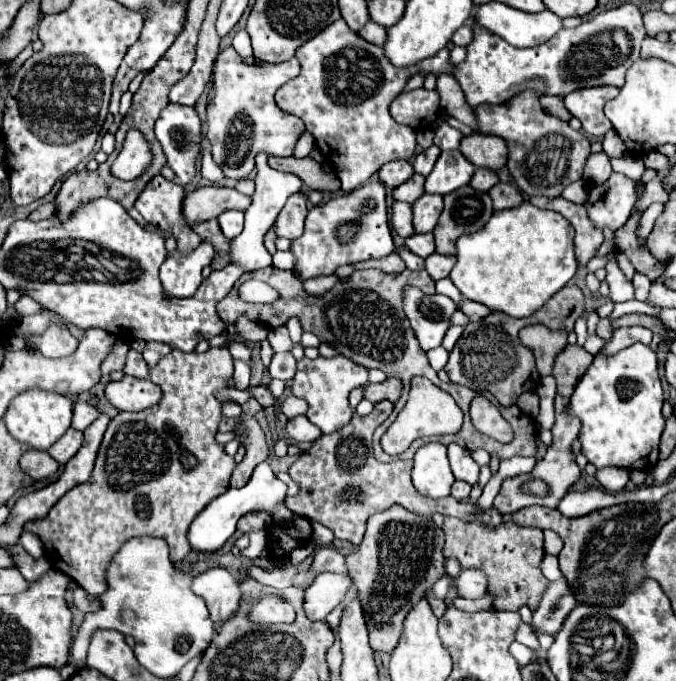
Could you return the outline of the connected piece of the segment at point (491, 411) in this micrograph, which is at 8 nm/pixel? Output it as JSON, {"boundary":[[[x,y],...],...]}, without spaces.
{"boundary":[[[483,396],[473,398],[471,420],[479,432],[489,434],[491,438],[495,438],[499,442],[511,442],[513,440],[511,426],[505,424],[505,418],[499,414],[499,410]]]}

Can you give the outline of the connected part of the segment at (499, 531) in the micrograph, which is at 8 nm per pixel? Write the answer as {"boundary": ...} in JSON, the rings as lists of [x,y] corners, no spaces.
{"boundary":[[[445,516],[443,522],[443,534],[445,534],[445,546],[443,546],[443,556],[445,558],[457,558],[461,562],[463,568],[479,568],[487,574],[489,578],[489,586],[487,592],[493,596],[493,610],[519,610],[521,606],[529,606],[531,610],[537,610],[543,592],[547,590],[549,580],[541,574],[541,560],[545,556],[543,552],[543,530],[539,528],[531,528],[531,526],[517,526],[513,522],[505,522],[493,530],[489,530],[483,524],[467,524],[461,522],[459,518],[453,516]]]}

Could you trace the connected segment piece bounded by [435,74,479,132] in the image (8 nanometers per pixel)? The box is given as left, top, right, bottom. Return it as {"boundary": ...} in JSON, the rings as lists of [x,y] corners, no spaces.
{"boundary":[[[439,74],[435,90],[441,96],[441,110],[445,114],[461,120],[473,132],[479,132],[477,130],[477,120],[475,120],[475,110],[465,102],[465,96],[461,94],[461,90],[457,86],[457,80],[453,80],[451,74]]]}

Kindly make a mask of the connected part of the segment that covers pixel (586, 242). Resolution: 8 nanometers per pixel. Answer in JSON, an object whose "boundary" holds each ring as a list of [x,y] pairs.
{"boundary":[[[529,198],[529,202],[537,208],[545,208],[545,210],[555,210],[559,212],[563,218],[567,218],[571,222],[571,226],[575,228],[575,254],[577,254],[577,262],[581,266],[587,266],[587,262],[595,256],[597,248],[603,244],[603,232],[597,230],[593,226],[593,222],[587,216],[587,210],[579,204],[573,204],[565,198]]]}

